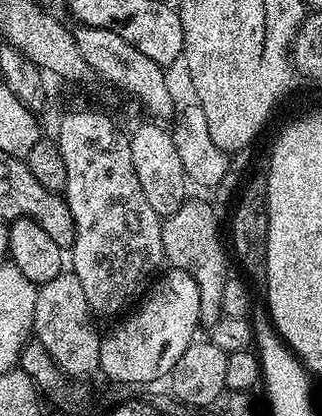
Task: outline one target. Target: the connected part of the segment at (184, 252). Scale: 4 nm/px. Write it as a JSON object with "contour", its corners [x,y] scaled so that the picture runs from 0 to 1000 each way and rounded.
{"contour":[[[599,481],[568,486],[556,505],[512,517],[503,538],[503,584],[516,608],[512,627],[543,649],[584,654],[584,663],[596,663],[596,673],[609,673],[609,692],[621,692],[624,781],[640,788],[661,784],[680,764],[693,762],[689,704],[708,666],[708,651],[702,651],[702,611],[708,620],[708,601],[696,582],[696,594],[689,594],[689,582],[677,575],[677,524],[665,517],[661,500],[640,486],[599,486]]]}

